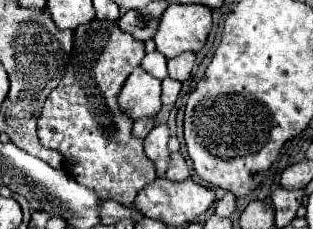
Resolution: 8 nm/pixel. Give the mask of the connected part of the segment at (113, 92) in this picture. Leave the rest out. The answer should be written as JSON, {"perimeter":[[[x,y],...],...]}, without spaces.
{"perimeter":[[[94,18],[92,22],[80,26],[74,30],[74,50],[72,50],[72,62],[64,74],[64,80],[50,92],[50,96],[44,102],[42,116],[38,118],[38,136],[42,146],[58,150],[64,154],[64,170],[72,174],[74,180],[84,184],[86,188],[92,188],[98,192],[100,200],[116,200],[122,206],[132,206],[136,194],[150,182],[156,180],[154,166],[150,160],[146,160],[142,140],[132,136],[132,120],[126,118],[126,114],[118,108],[118,92],[130,72],[140,66],[140,60],[144,58],[144,44],[130,34],[122,32],[118,24],[106,24],[104,20]]]}

